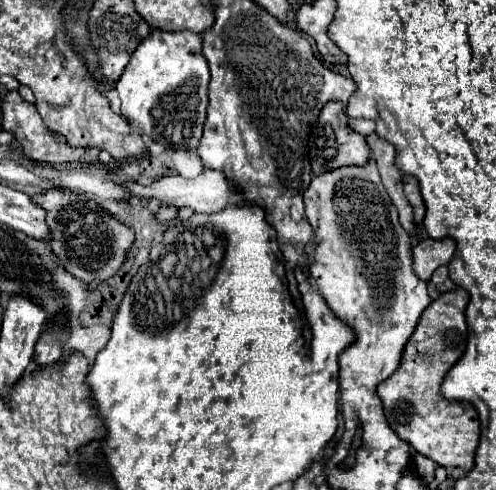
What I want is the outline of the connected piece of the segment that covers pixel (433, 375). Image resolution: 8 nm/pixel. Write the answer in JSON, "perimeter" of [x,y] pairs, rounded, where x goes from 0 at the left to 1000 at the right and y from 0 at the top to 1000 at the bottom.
{"perimeter":[[[935,590],[891,598],[851,639],[802,757],[762,786],[762,810],[774,827],[774,847],[802,892],[823,900],[843,924],[891,953],[931,953],[940,961],[956,949],[956,920],[968,896],[964,843],[950,822],[903,818],[887,806],[887,782],[899,757],[931,729],[944,696],[944,667],[935,635],[944,598]]]}

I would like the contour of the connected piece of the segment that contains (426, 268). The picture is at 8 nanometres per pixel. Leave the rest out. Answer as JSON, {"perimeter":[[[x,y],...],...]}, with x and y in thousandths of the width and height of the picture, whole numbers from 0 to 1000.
{"perimeter":[[[851,488],[839,496],[839,504],[831,508],[835,516],[835,557],[851,569],[851,573],[863,573],[867,561],[899,541],[911,520],[919,512],[919,496],[915,488]]]}

